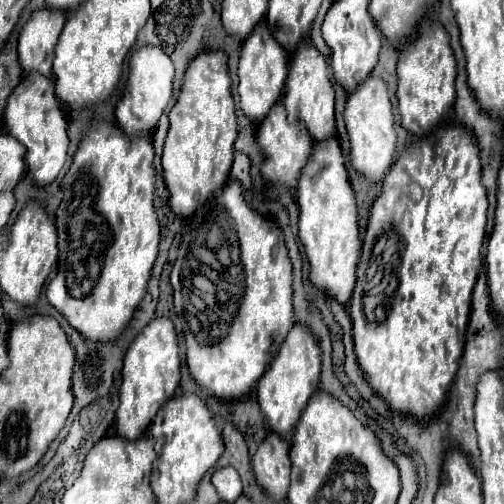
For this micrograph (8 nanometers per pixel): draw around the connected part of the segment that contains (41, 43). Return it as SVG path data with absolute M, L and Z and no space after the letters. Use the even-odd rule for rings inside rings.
M52 8L32 12L30 20L24 24L18 36L20 64L26 72L38 72L52 78L54 46L64 22L66 12L54 12Z

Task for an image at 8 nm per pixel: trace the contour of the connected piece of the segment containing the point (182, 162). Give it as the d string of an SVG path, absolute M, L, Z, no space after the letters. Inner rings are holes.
M202 52L186 68L186 76L170 114L170 130L164 144L162 168L170 192L170 206L178 216L190 216L218 188L224 188L232 168L236 114L230 94L226 52Z

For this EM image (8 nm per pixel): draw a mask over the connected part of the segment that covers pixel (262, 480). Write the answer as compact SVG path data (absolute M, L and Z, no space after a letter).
M268 432L252 456L252 468L258 484L262 484L266 492L280 502L286 498L290 486L288 450L290 444L284 436L278 436L278 432Z

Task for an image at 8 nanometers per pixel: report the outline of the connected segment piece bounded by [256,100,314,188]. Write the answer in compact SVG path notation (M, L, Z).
M278 100L278 104L274 104L274 108L270 108L270 112L266 114L266 120L262 120L262 124L258 126L256 140L266 156L264 166L262 166L262 176L270 182L280 182L290 188L296 186L298 178L300 178L300 170L310 156L314 140L310 140L310 134L306 132L306 128L302 128L302 124L298 124L298 122L290 124L286 120L286 110L282 108L280 100Z

